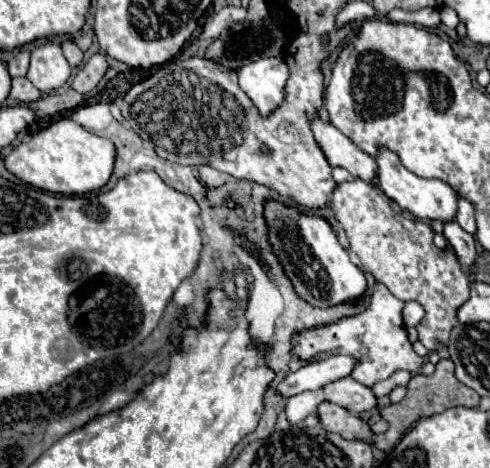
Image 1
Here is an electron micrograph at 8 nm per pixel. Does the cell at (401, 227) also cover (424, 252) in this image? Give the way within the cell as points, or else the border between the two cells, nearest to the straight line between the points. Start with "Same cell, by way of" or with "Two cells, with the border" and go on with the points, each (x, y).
Same cell, by way of (407, 244)

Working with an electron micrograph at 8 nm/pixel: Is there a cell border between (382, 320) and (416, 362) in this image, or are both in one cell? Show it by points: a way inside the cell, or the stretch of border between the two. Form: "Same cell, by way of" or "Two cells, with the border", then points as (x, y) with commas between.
Same cell, by way of (391, 350), (397, 359)

